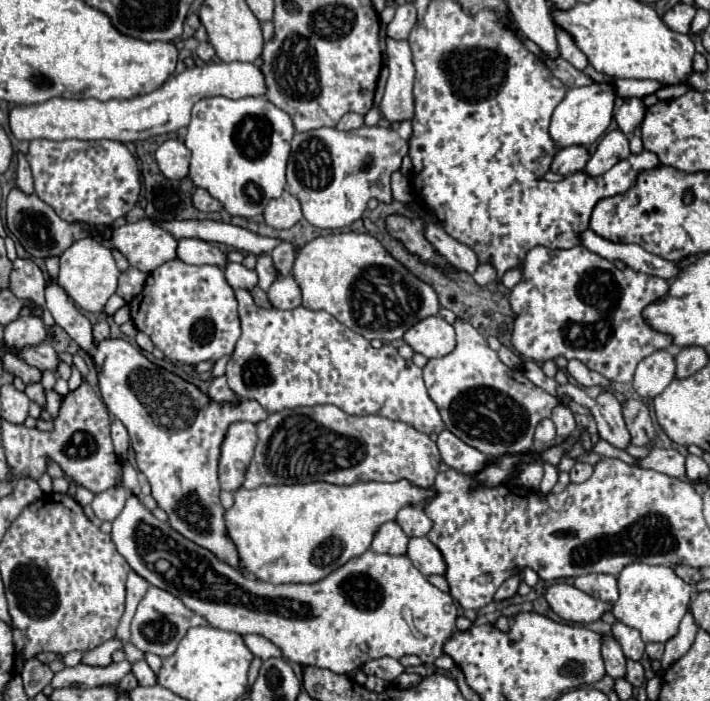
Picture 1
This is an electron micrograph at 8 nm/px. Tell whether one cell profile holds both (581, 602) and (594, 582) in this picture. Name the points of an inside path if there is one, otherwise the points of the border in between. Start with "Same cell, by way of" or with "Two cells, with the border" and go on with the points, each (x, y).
Two cells, with the border (573, 585), (579, 591), (583, 591), (583, 593), (587, 593), (591, 597), (597, 597), (597, 599), (602, 599), (612, 604)

